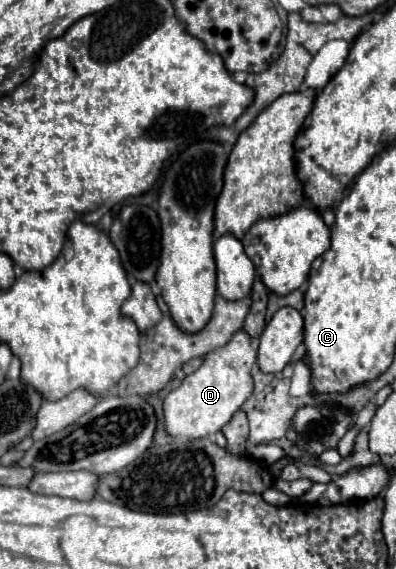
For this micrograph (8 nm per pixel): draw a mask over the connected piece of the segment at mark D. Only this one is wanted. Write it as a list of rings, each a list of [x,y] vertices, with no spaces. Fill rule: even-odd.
[[[239,331],[231,337],[231,341],[209,353],[203,365],[183,379],[183,383],[173,389],[163,399],[163,417],[165,431],[169,437],[185,437],[185,439],[201,439],[211,433],[217,433],[231,421],[235,411],[247,401],[253,393],[251,367],[257,361],[257,341],[253,341],[245,331]]]

